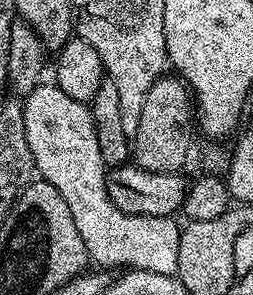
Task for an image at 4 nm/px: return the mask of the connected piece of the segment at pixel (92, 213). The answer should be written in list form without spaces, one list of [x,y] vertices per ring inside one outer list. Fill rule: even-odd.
[[[57,86],[53,90],[41,88],[41,150],[37,154],[41,154],[41,167],[36,173],[59,188],[59,196],[67,200],[71,220],[75,220],[89,257],[98,267],[125,266],[121,268],[176,275],[182,227],[176,226],[172,217],[128,214],[113,203],[105,183],[107,167],[99,156],[93,111],[86,103],[71,100]],[[65,110],[81,110],[77,114],[81,122],[65,122],[65,118],[73,118]],[[77,130],[81,130],[81,138],[73,138]]]

